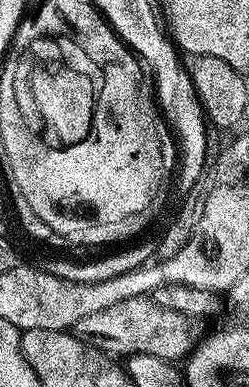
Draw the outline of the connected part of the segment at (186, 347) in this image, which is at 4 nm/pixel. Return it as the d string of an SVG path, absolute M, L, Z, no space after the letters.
M136 296L115 306L109 306L99 314L91 314L77 324L75 332L76 335L88 340L93 347L113 358L151 354L155 358L177 362L190 351L194 343L193 336L189 333L189 324L190 317L170 308L160 308L149 296Z

